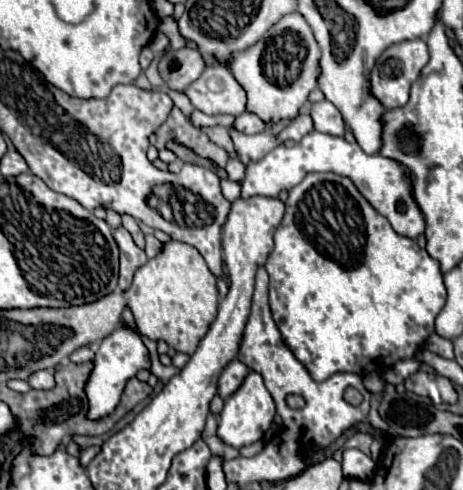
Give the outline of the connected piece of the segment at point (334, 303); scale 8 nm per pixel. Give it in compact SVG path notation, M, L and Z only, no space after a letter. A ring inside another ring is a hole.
M311 172L307 174L295 188L289 190L287 202L285 202L285 218L281 226L275 232L275 248L269 254L265 268L269 275L269 305L273 320L277 322L285 344L291 348L295 358L305 364L305 368L311 372L311 376L317 382L327 380L335 372L355 372L355 374L369 374L369 372L385 372L395 362L415 356L421 348L425 348L427 338L435 330L435 316L445 306L445 286L443 286L443 274L439 268L439 262L427 254L427 250L419 248L419 244L407 236L401 236L393 230L389 220L381 216L355 188L355 184L347 176L339 176L333 172Z

